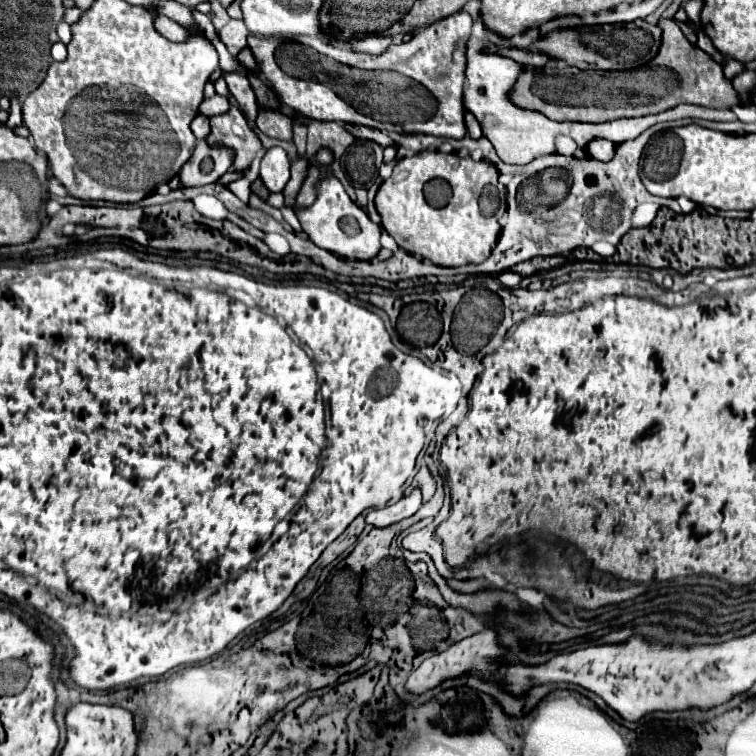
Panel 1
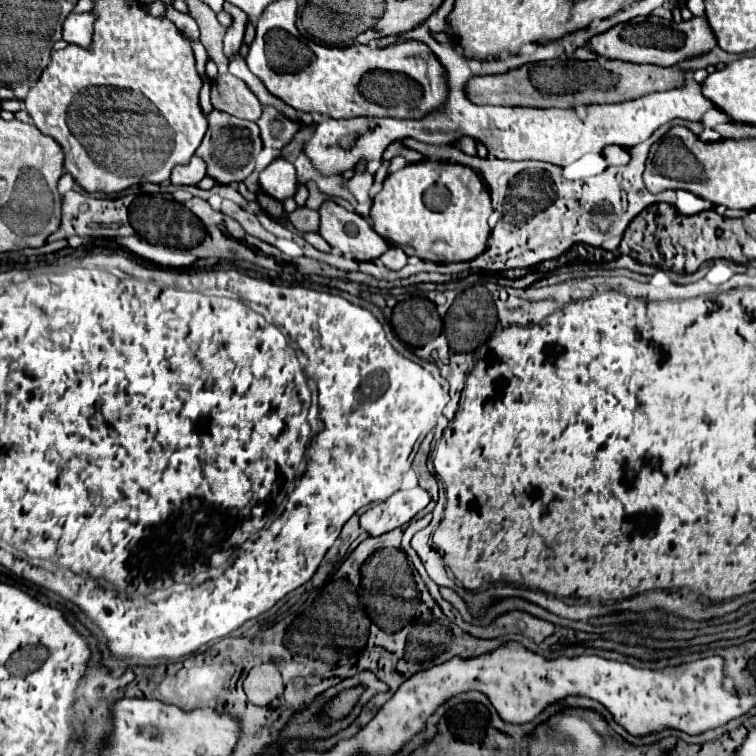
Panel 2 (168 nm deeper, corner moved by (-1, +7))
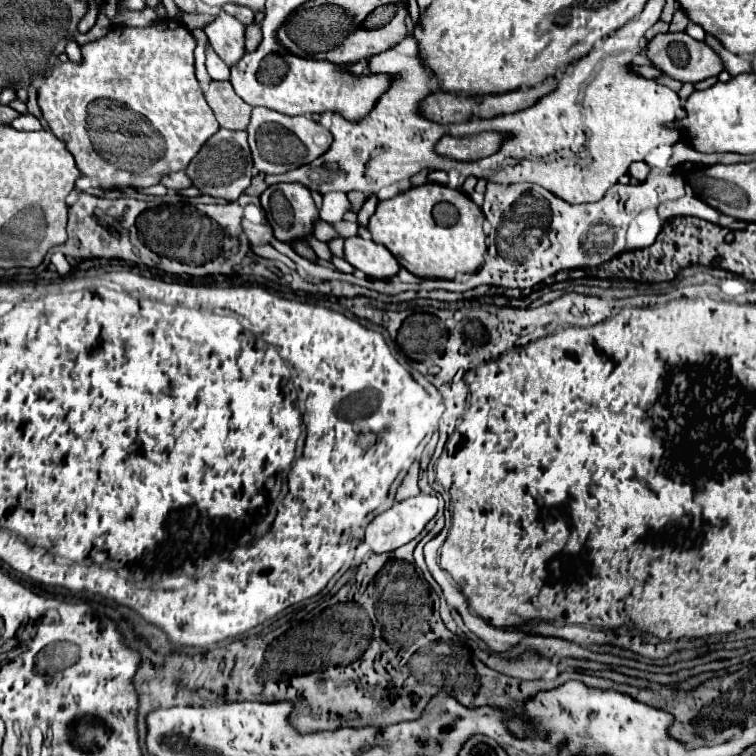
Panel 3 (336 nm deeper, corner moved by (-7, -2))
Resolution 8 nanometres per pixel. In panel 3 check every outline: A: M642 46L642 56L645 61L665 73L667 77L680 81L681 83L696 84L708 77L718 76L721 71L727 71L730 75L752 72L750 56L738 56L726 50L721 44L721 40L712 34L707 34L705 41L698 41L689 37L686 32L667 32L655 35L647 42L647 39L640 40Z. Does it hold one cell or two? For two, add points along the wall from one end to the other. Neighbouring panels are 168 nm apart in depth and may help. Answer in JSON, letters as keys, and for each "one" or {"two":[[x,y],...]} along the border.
{"A":{"two":[[703,42],[719,57],[724,69]]}}

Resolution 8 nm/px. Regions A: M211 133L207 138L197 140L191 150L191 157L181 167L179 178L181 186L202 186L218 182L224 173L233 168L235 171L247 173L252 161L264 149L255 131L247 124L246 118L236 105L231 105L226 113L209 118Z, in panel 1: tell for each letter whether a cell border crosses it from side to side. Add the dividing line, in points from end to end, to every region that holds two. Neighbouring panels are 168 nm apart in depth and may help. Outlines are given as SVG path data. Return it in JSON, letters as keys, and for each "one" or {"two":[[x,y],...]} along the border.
{"A":{"two":[[207,138],[210,143],[223,143],[233,150],[235,153],[233,167]]}}

